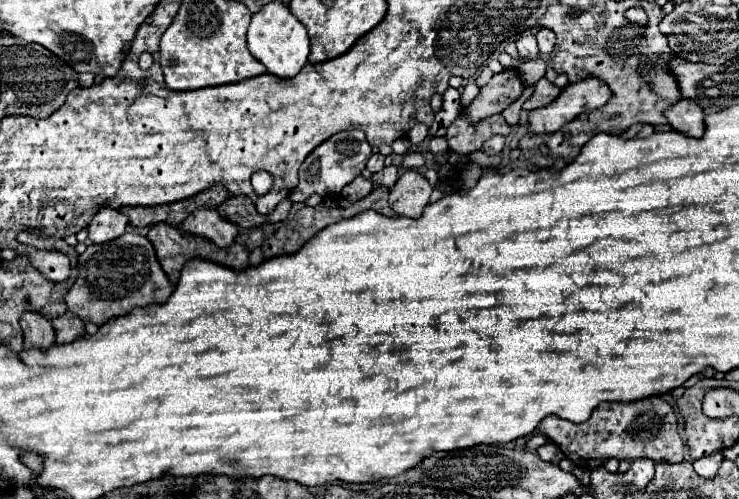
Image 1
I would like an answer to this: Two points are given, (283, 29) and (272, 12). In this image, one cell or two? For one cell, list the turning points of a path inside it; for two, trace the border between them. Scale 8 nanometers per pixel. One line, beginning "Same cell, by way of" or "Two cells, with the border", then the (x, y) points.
Same cell, by way of (274, 25)

